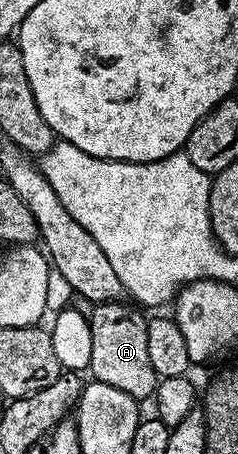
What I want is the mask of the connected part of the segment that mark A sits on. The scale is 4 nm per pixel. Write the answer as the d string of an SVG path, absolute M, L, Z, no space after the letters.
M127 302L97 304L90 311L93 342L89 359L90 375L94 379L105 382L105 386L125 390L125 394L129 394L140 402L146 401L146 396L147 399L154 397L155 387L159 384L160 377L156 376L153 366L149 362L148 317L142 316L139 313L142 311L138 307Z

